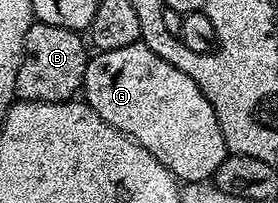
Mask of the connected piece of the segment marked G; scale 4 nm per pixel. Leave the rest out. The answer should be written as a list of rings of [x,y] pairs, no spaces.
[[[139,42],[126,45],[126,49],[110,49],[93,54],[86,65],[82,99],[114,129],[129,135],[135,143],[158,157],[158,161],[162,161],[162,165],[166,165],[166,169],[175,175],[181,184],[211,180],[230,154],[228,146],[224,144],[218,117],[214,117],[214,109],[210,101],[206,101],[202,89],[198,89],[198,85],[194,85],[194,81],[186,77],[186,73],[182,73],[179,65],[162,61],[157,51],[145,43]]]

